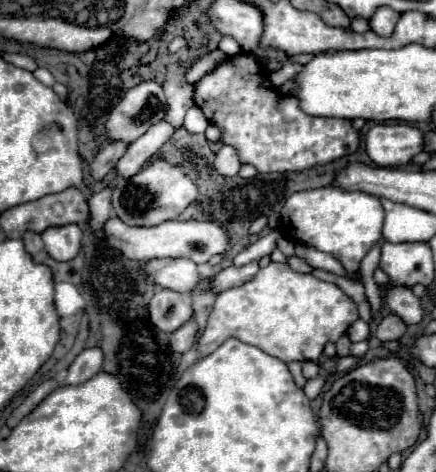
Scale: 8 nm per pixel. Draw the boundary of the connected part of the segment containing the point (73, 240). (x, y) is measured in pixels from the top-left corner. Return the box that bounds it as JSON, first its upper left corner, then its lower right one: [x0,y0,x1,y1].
[41,224,83,262]

